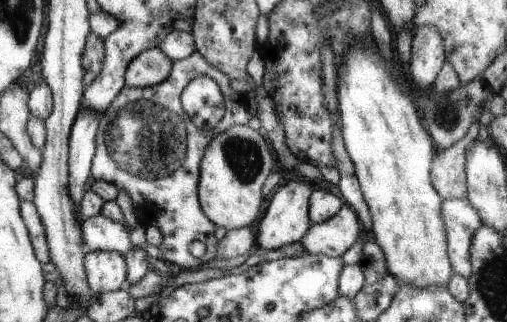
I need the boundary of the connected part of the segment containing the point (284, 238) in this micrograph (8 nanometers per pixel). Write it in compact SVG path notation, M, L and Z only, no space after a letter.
M289 177L285 182L275 189L269 199L264 216L256 223L256 251L268 252L277 250L293 242L299 242L312 227L312 220L309 217L309 200L313 186L308 181L299 177Z

